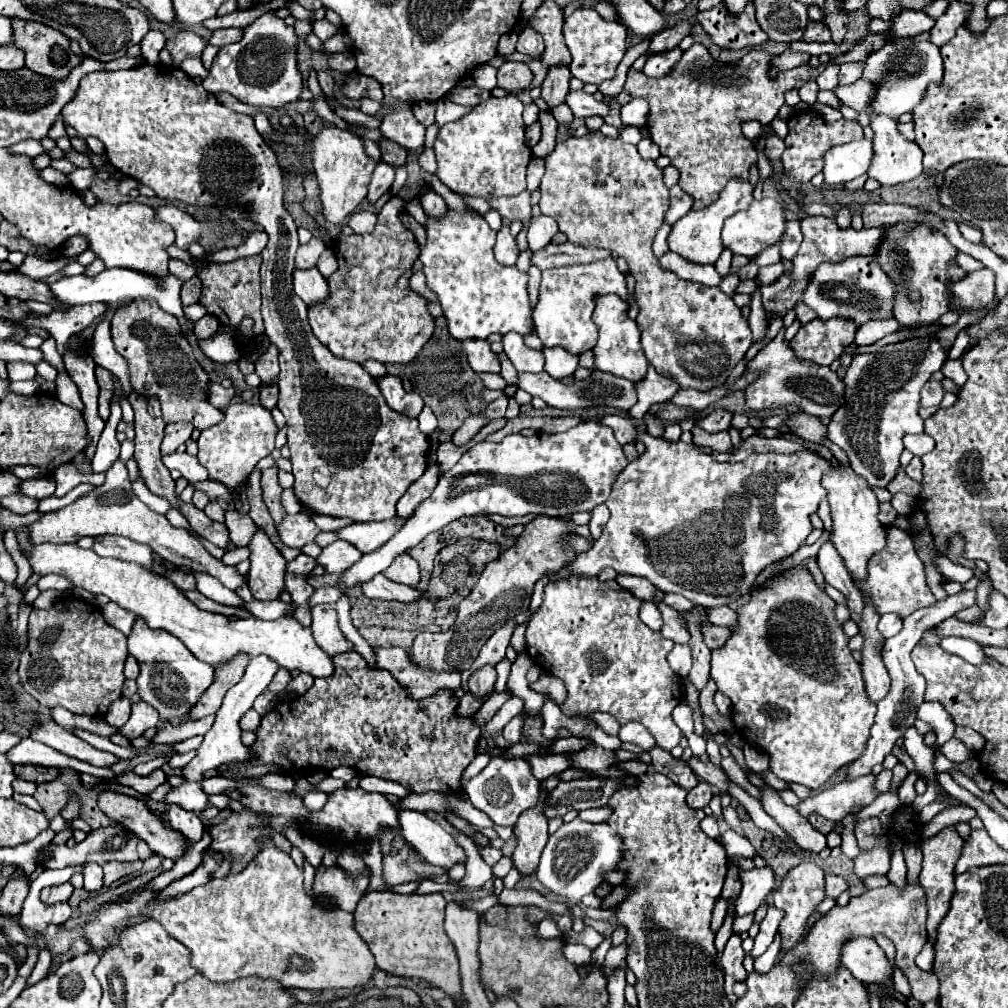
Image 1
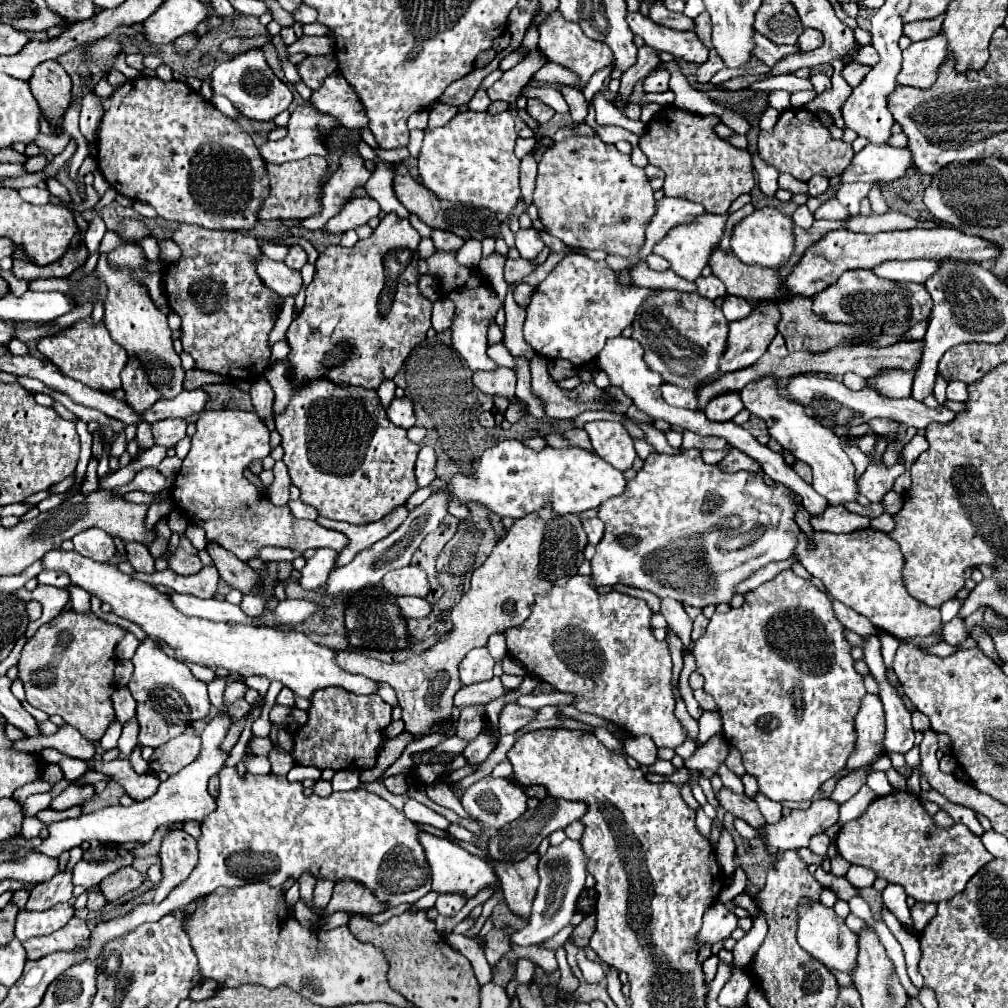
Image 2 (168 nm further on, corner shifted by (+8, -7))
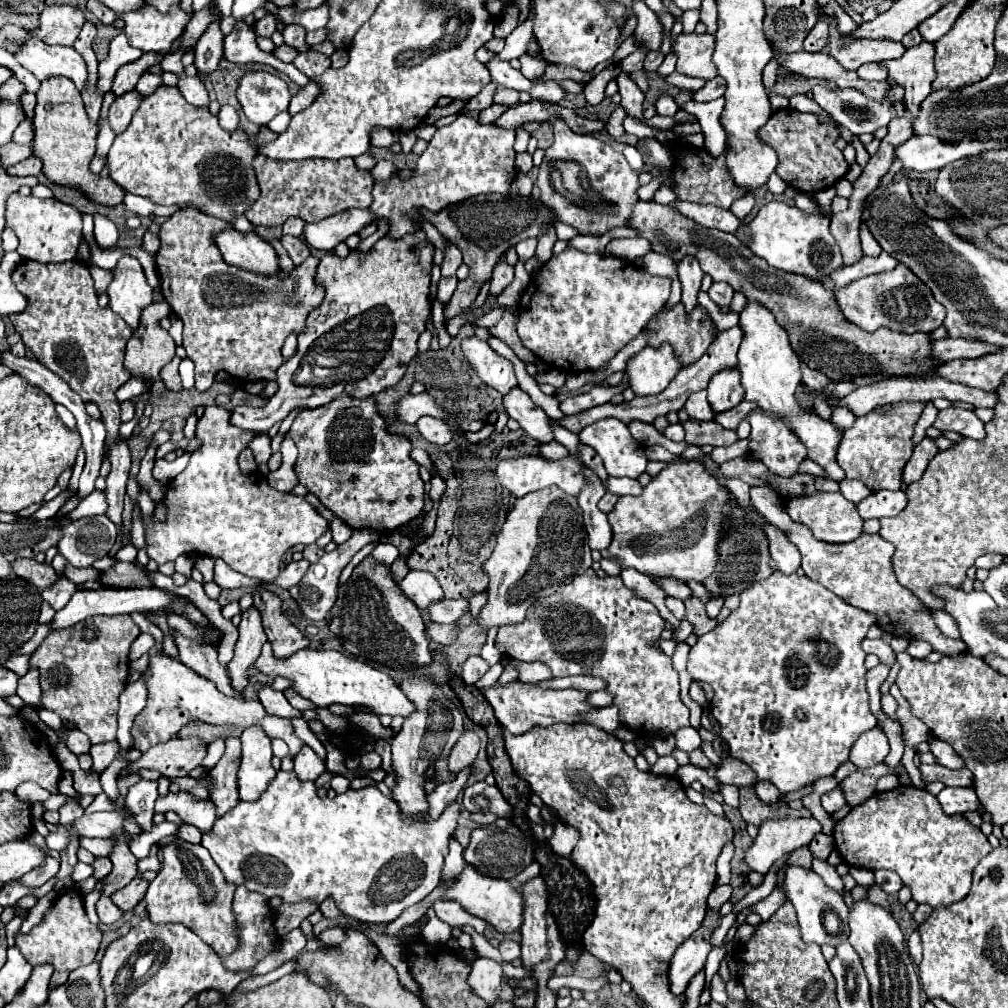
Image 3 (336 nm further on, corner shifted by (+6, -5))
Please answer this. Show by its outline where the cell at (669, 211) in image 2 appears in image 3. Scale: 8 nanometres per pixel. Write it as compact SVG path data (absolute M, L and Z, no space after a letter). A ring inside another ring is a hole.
M680 200L674 202L672 206L680 214L684 214L688 218L694 218L704 228L716 228L716 230L734 234L738 230L738 226L740 226L740 220L730 210L724 210L724 208L718 208L718 206L692 204L692 202L680 202Z

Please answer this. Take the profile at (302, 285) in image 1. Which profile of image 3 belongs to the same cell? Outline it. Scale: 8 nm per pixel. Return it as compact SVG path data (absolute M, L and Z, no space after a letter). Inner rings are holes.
M230 228L218 232L214 244L218 246L228 264L240 266L256 274L278 272L278 256L274 248L266 240L262 240L256 232L238 232Z

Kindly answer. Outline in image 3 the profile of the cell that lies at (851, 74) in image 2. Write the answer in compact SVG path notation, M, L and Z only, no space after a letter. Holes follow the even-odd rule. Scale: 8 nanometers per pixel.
M866 64L866 66L860 66L858 68L858 76L862 80L886 80L888 78L888 72L880 64Z

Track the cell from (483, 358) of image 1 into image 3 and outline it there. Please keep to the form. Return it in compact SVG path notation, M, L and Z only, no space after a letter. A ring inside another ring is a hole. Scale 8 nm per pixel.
M514 388L510 394L506 394L504 406L508 416L514 418L520 424L520 428L538 444L548 444L554 440L548 414L542 408L538 408L524 390Z

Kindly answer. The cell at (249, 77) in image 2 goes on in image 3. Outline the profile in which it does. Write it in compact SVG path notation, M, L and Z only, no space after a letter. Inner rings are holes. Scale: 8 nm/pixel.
M248 72L238 86L238 102L250 122L266 126L276 114L288 110L288 84L268 72Z

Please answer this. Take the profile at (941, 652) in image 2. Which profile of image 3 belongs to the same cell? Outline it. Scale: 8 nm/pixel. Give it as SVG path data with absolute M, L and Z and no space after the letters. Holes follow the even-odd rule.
M914 639L909 643L906 649L912 657L923 659L932 651L931 645L923 640Z

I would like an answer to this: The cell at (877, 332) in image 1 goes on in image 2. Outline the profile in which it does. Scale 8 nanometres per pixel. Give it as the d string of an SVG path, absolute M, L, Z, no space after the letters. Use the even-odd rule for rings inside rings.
M922 320L920 324L914 324L908 332L902 334L902 342L908 342L908 340L922 340L926 328L928 328L928 320Z

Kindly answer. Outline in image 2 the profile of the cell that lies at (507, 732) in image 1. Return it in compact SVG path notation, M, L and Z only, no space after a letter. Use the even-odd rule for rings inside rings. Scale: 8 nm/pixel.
M508 704L502 712L500 712L500 734L514 734L520 728L524 728L530 718L536 714L536 710L530 708L520 708L518 704Z

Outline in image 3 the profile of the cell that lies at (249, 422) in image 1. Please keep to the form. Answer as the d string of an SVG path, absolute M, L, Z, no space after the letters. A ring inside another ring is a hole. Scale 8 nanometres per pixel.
M208 406L204 416L198 422L196 436L204 442L202 448L192 454L188 468L180 472L172 482L168 482L168 488L162 500L166 506L166 520L160 522L152 516L154 526L144 526L146 552L156 564L164 564L164 562L176 560L178 556L190 556L190 554L222 558L232 570L270 584L280 572L282 554L296 544L306 546L314 544L328 530L328 520L320 516L316 508L306 502L306 498L284 494L270 488L266 476L262 474L246 476L240 472L236 458L255 435L252 431L232 426L224 418L224 408Z

